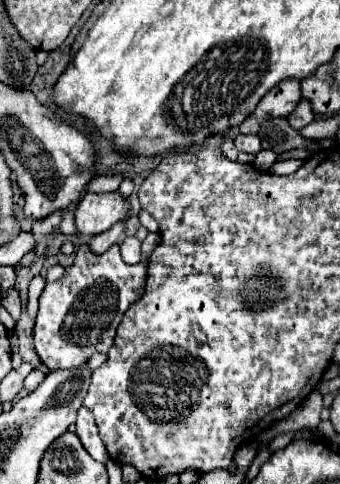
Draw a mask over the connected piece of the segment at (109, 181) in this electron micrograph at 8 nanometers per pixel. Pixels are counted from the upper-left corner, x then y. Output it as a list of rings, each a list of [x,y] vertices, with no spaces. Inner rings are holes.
[[[115,174],[115,176],[99,176],[99,178],[95,178],[87,184],[85,193],[91,191],[95,193],[116,191],[122,181],[123,176],[121,174]]]

